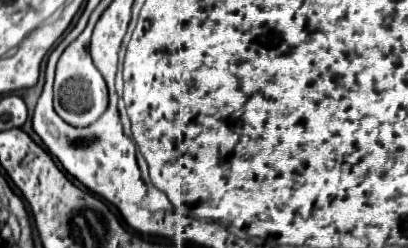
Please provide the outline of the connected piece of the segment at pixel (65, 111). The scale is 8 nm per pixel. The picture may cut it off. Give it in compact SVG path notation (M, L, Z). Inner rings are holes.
M92 22L84 28L84 32L64 50L56 66L56 82L54 82L54 110L62 120L72 126L88 126L96 122L106 106L108 106L108 90L102 74L96 70L90 58L90 34Z

